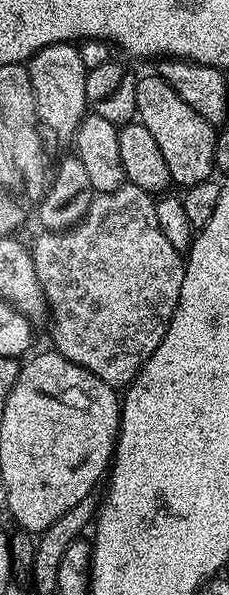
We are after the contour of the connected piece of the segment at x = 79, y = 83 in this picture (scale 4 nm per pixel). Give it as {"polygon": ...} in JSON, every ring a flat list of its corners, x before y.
{"polygon":[[57,42,48,45,31,57,26,64,32,92,36,96,36,108,41,125,53,137,63,140,73,139,78,125,88,113,86,104,86,84,88,64,85,64,75,43]]}

